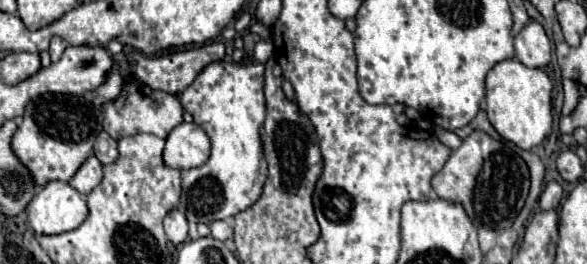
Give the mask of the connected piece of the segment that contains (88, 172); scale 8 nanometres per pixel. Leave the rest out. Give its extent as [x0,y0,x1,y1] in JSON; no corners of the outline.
[71,154,103,194]

